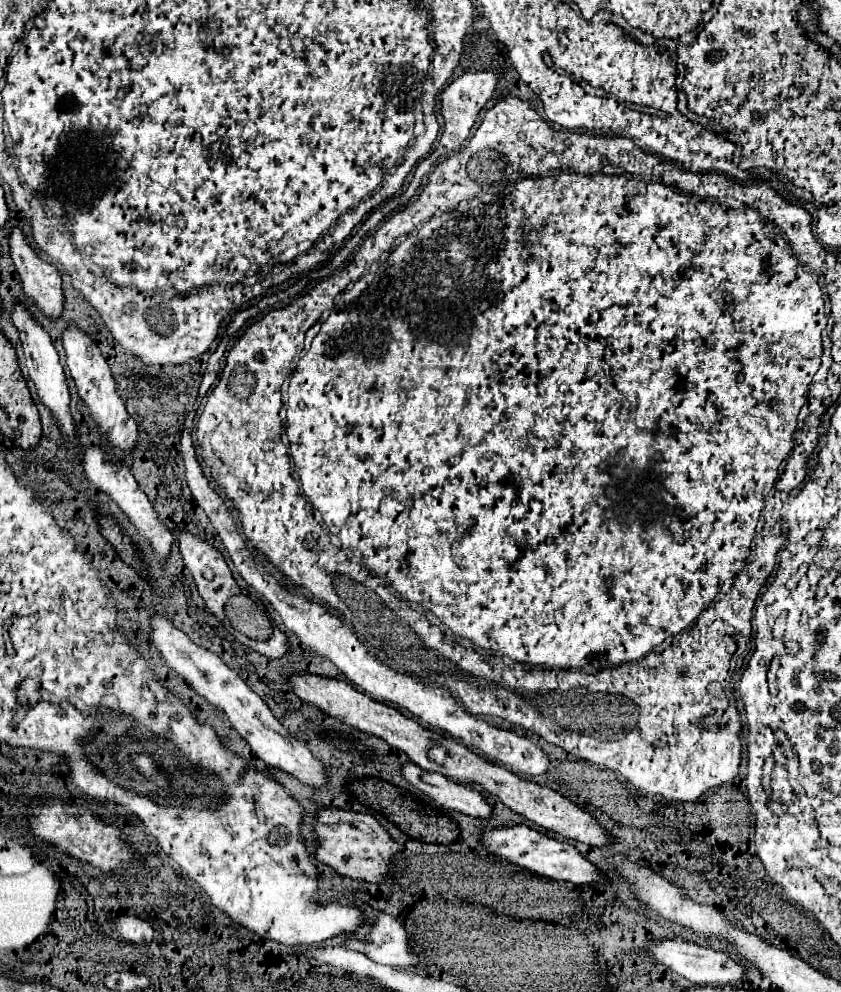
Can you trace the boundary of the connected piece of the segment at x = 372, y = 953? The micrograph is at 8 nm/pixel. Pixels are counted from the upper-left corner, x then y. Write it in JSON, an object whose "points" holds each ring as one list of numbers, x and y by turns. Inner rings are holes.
{"points":[[380,913,376,925,370,929,370,939,348,939,346,947,364,953,368,959,394,967,414,967,420,963,416,951,408,945,408,933,400,921]]}

